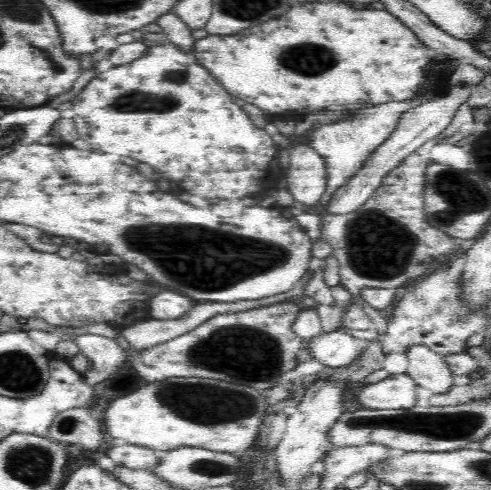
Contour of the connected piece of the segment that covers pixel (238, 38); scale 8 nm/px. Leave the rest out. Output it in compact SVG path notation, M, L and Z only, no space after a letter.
M320 2L318 12L306 6L290 8L280 18L256 26L254 32L246 29L233 35L207 35L195 40L192 53L232 96L256 104L258 108L272 112L271 115L290 110L304 114L332 104L404 102L416 96L426 82L424 68L435 61L427 46L399 18L386 10L356 10L342 2Z

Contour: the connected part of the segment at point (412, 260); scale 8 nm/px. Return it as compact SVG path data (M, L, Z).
M464 102L456 111L450 126L416 152L406 156L358 210L348 214L327 213L321 216L322 237L332 247L332 254L340 265L341 285L345 286L352 296L352 300L343 307L322 305L314 307L321 320L322 333L343 328L343 312L352 303L356 303L353 297L361 297L362 289L395 288L402 291L408 283L426 272L426 265L422 263L450 254L456 248L458 242L454 242L452 236L430 226L425 218L423 200L426 190L426 168L432 163L432 148L442 140L453 136L463 124L473 121L473 110L467 102Z

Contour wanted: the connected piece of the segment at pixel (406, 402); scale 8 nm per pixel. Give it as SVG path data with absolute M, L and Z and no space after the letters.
M406 372L364 385L358 404L370 410L407 409L418 404L417 383Z

